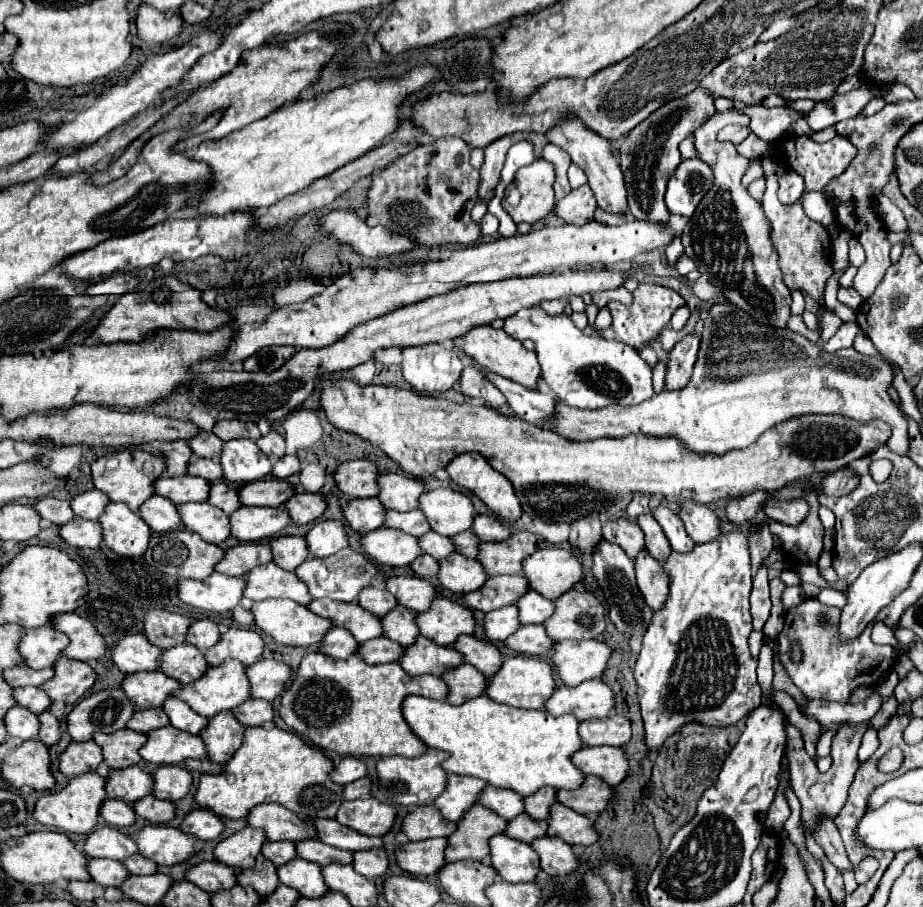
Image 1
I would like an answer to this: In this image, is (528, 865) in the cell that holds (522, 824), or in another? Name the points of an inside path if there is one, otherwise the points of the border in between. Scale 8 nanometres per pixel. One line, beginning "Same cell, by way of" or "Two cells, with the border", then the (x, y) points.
Two cells, with the border (503, 833), (507, 835), (507, 837), (511, 837), (511, 839), (516, 839), (517, 841), (523, 841), (523, 843), (530, 844)

